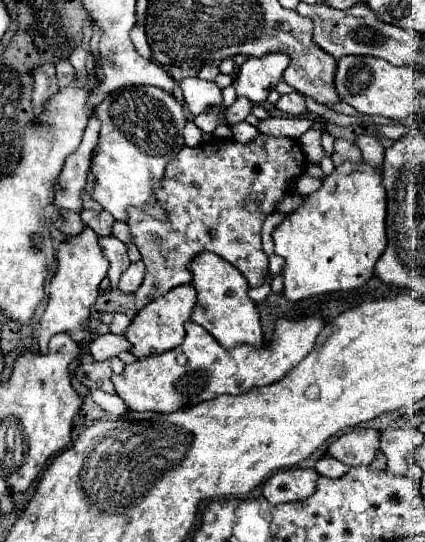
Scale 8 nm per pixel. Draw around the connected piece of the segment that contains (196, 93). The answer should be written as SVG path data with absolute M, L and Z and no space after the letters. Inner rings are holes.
M185 78L181 80L181 90L191 116L199 116L209 108L223 108L221 88L215 82L207 82L201 78Z

